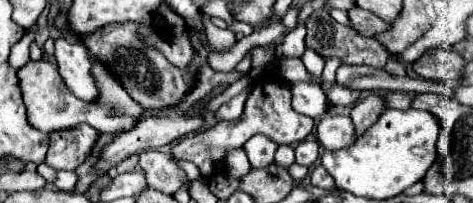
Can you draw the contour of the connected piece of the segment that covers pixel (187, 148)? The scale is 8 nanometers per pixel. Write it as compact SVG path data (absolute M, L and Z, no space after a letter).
M268 74L264 80L266 80L264 84L254 86L252 94L246 100L246 106L244 106L244 112L242 112L240 120L218 122L214 128L210 128L206 132L198 132L198 134L192 134L192 136L180 140L172 148L172 156L196 164L202 178L212 178L218 172L226 170L228 154L232 150L244 146L244 142L250 140L254 134L268 134L268 138L274 140L276 144L290 144L290 146L304 140L312 132L314 120L294 112L294 108L290 104L290 84L282 82L282 78L280 78L280 84L270 82L270 80L278 82L278 78L272 76L272 74Z

